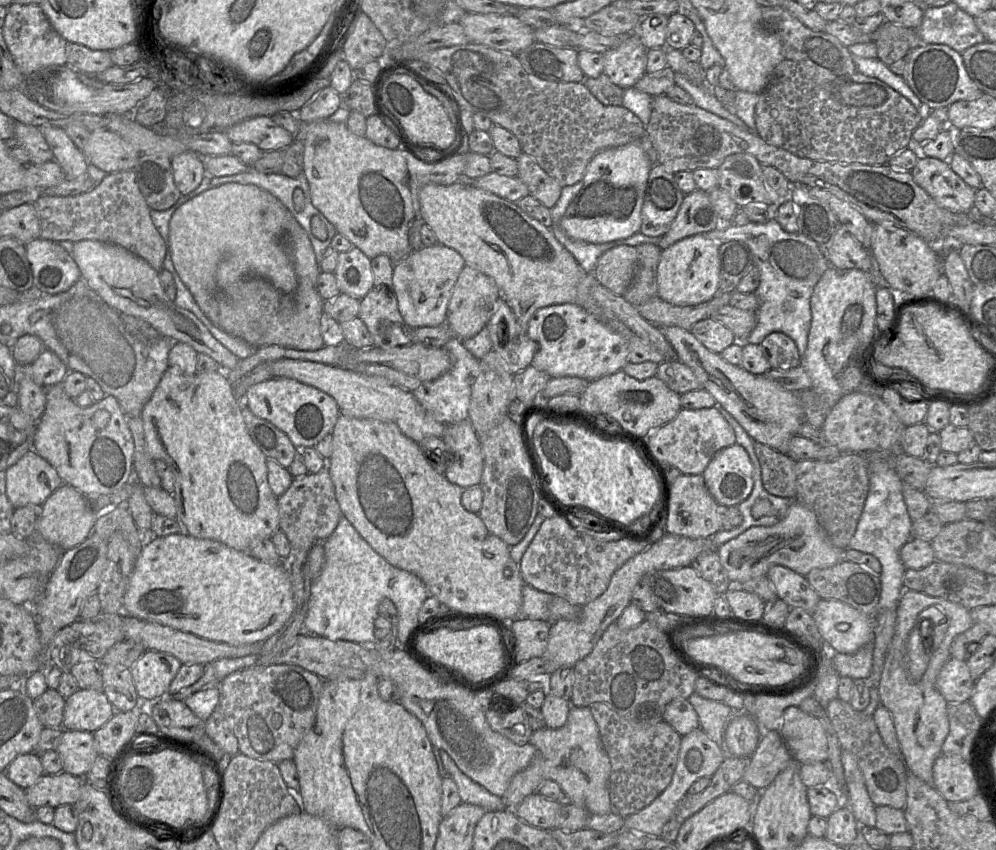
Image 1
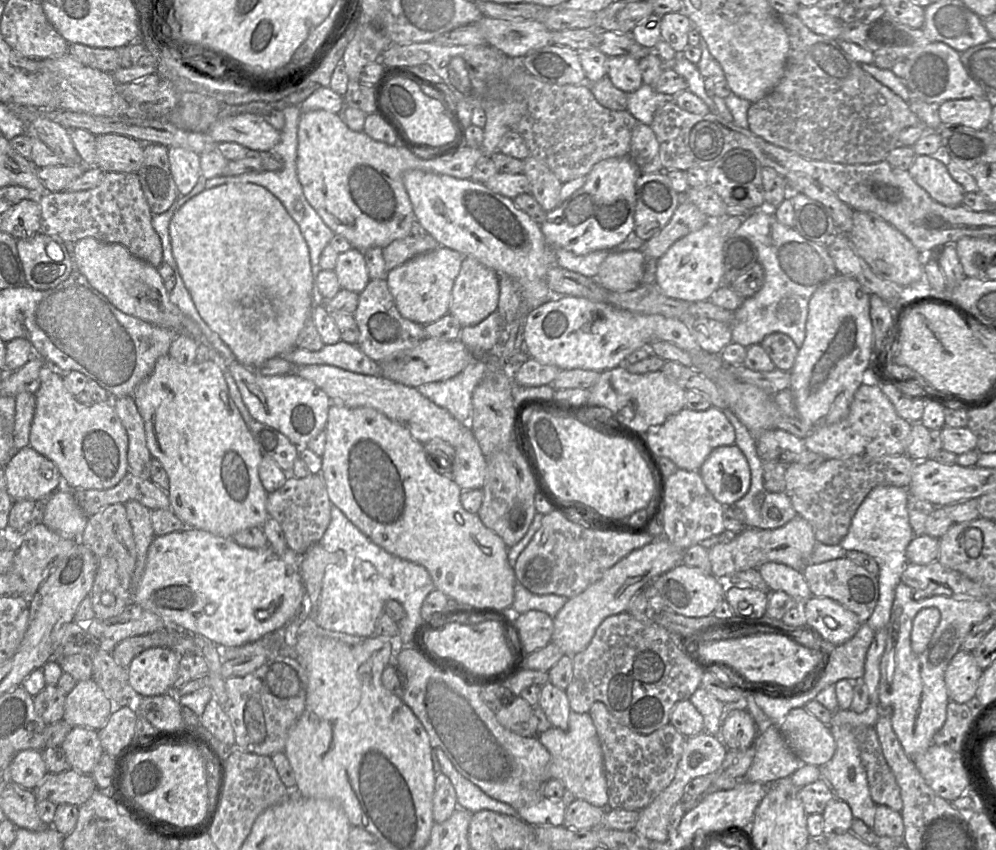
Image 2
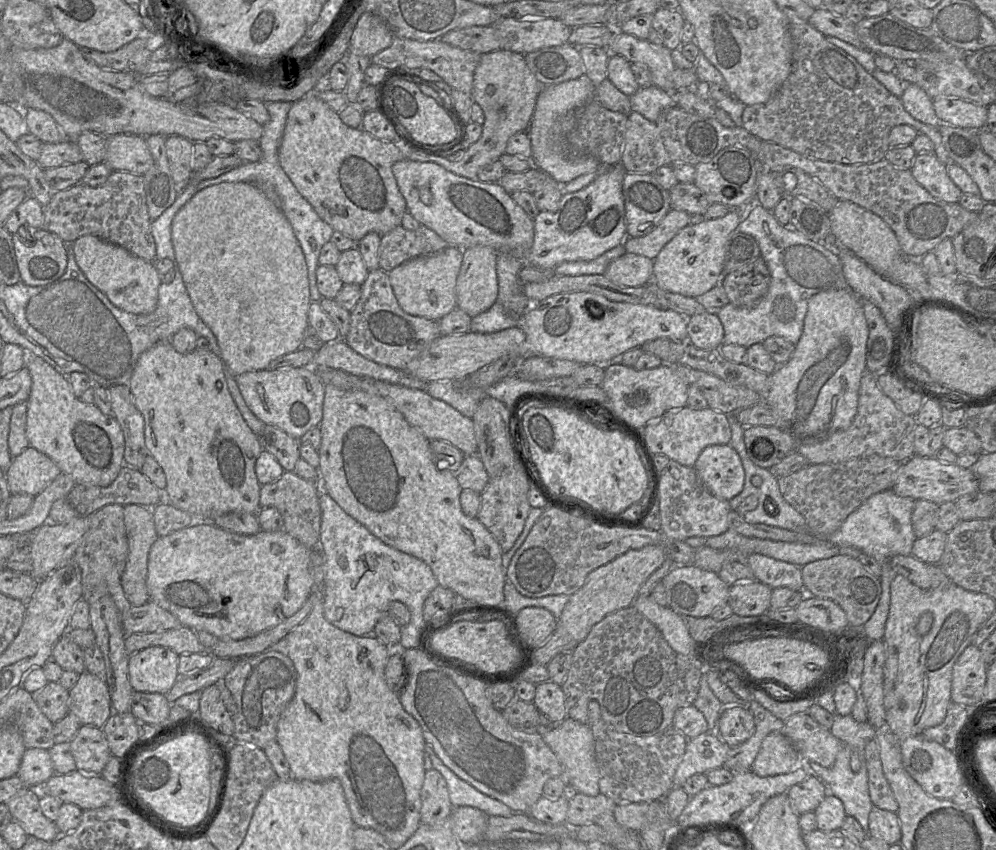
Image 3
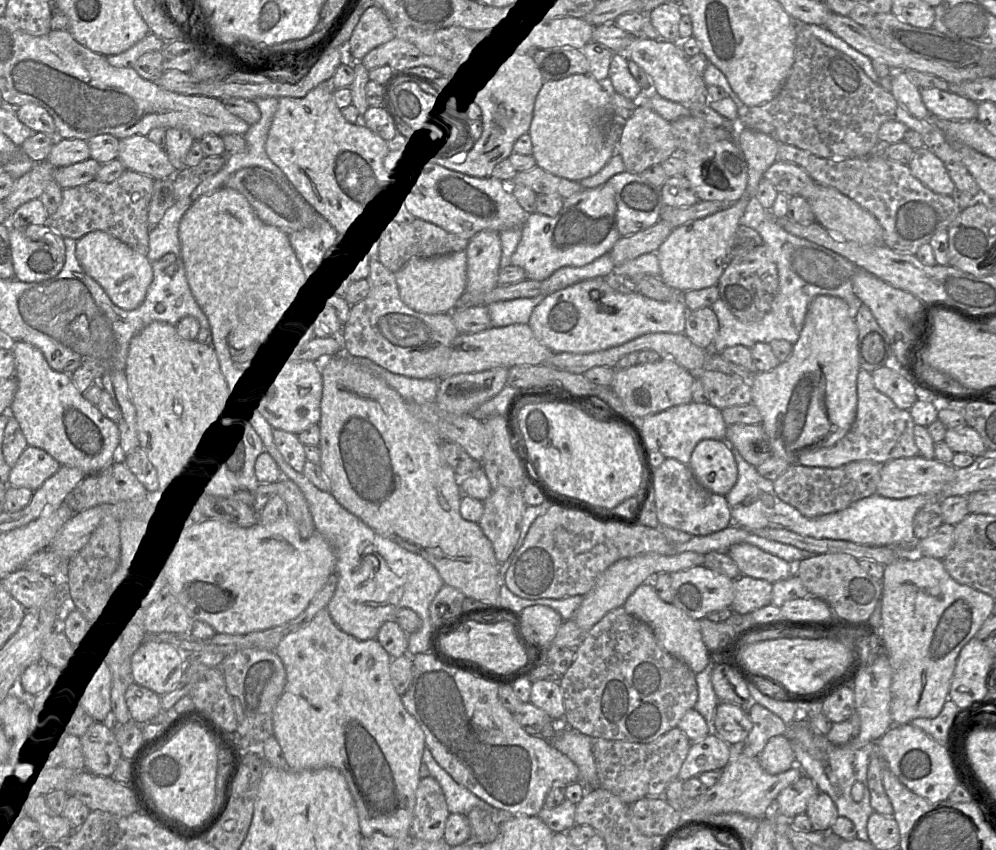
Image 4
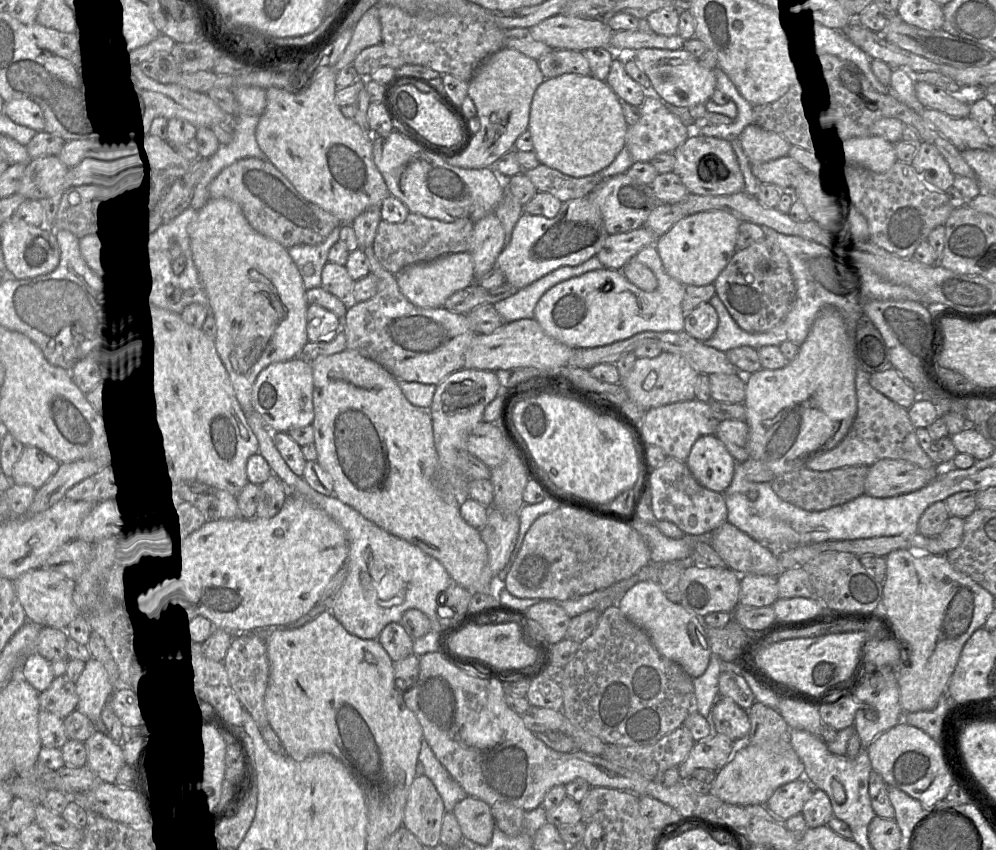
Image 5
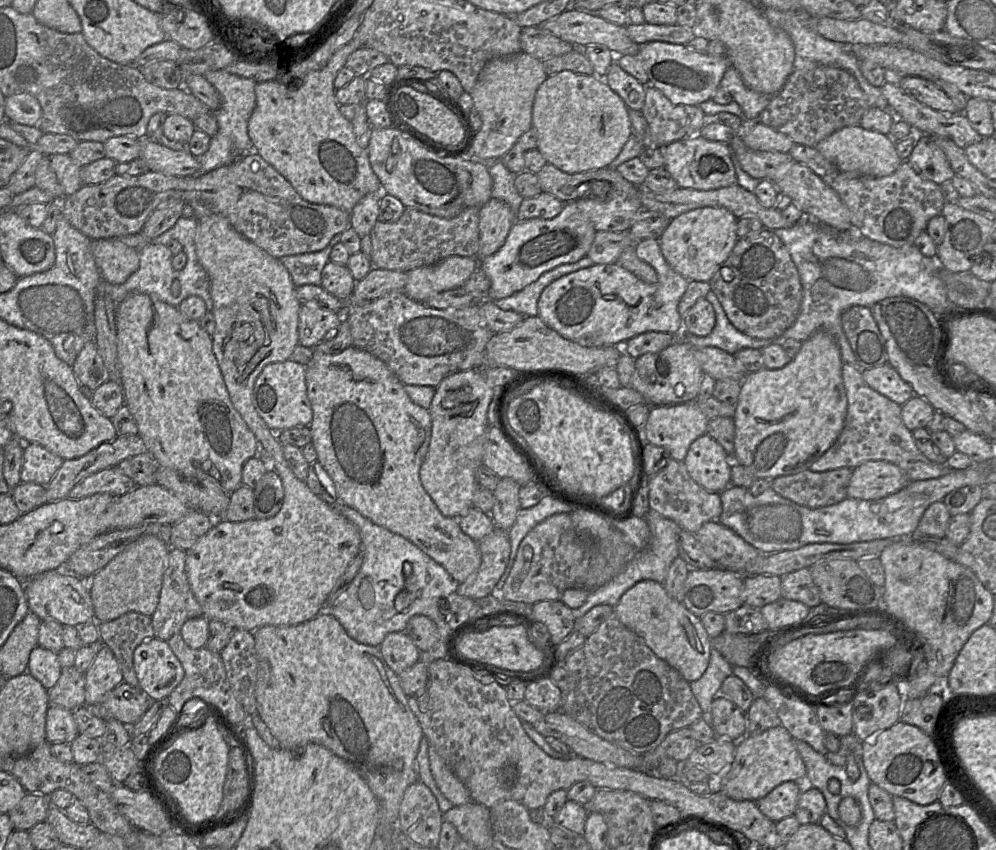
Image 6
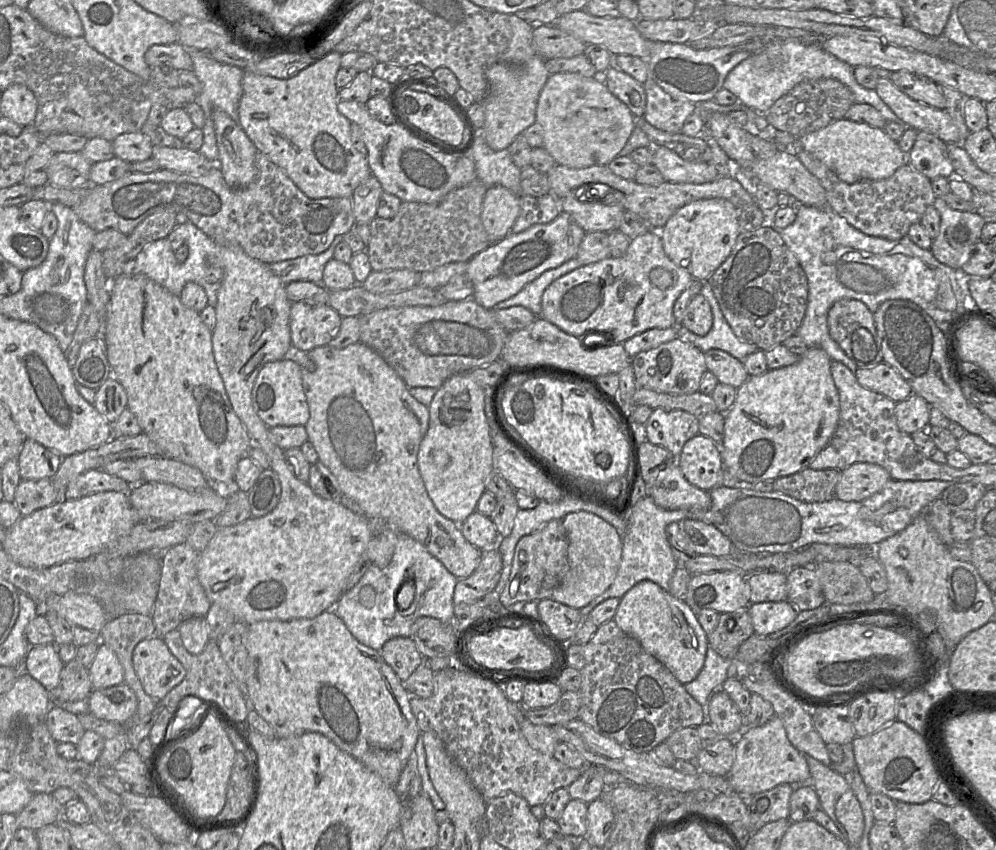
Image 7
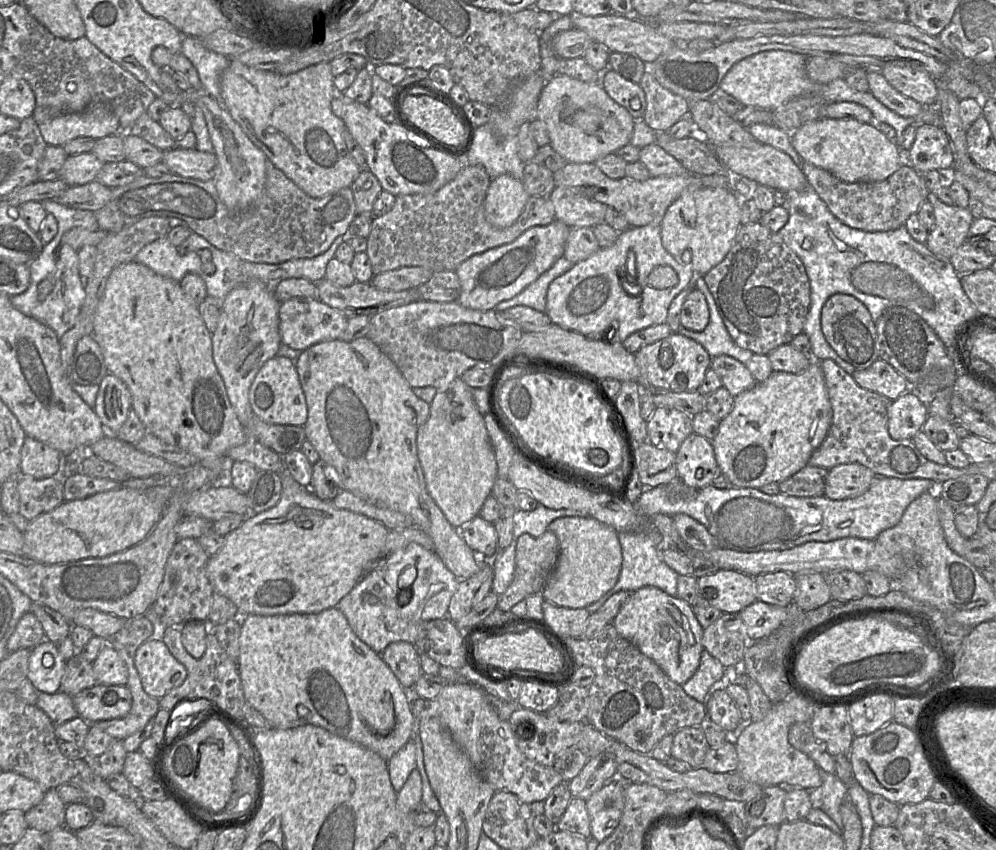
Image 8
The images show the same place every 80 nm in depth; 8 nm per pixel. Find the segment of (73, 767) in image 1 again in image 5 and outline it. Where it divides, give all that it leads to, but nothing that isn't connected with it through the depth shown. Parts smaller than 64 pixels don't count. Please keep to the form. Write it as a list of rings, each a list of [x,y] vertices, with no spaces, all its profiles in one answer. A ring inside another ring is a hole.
[[[96,730],[84,741],[86,765],[100,781],[115,783],[121,768],[126,764],[121,742],[115,742],[105,733]]]

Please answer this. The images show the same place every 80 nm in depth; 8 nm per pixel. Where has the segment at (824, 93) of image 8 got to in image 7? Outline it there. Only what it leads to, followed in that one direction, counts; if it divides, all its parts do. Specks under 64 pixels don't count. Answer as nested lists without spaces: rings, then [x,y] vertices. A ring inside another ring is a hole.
[[[794,38],[772,39],[764,43],[760,52],[750,55],[735,66],[727,75],[723,89],[733,93],[740,101],[733,105],[720,105],[716,101],[708,100],[696,102],[697,112],[712,114],[720,112],[728,114],[732,111],[743,111],[747,114],[748,123],[754,124],[759,130],[768,126],[766,112],[783,95],[803,81],[818,79],[835,79],[845,84],[853,93],[856,103],[870,104],[876,108],[887,122],[902,123],[899,117],[879,97],[876,90],[866,89],[857,83],[854,67],[825,51],[815,40]]]

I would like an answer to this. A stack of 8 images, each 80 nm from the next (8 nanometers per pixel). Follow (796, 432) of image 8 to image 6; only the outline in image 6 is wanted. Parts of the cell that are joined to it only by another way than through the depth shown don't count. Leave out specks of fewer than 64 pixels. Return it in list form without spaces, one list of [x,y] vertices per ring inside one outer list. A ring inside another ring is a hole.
[[[816,331],[796,356],[784,367],[764,368],[747,373],[733,417],[735,425],[733,463],[748,469],[755,479],[773,480],[806,470],[825,453],[839,437],[847,415],[847,395],[842,377],[843,360],[836,341],[825,331]]]

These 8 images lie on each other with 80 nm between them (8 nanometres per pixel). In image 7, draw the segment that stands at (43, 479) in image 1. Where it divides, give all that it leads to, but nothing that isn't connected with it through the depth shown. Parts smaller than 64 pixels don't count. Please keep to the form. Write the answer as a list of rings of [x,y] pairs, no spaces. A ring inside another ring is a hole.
[[[25,439],[17,457],[19,473],[22,479],[51,479],[58,471],[63,457],[38,442]]]

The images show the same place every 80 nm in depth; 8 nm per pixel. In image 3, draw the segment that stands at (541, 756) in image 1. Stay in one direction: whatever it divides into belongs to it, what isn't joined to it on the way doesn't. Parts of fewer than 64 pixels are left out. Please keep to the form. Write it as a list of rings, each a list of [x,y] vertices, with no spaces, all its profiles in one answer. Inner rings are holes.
[[[570,717],[556,724],[553,730],[542,736],[545,743],[555,753],[563,767],[563,778],[578,793],[597,796],[600,793],[600,773],[595,755],[593,732],[588,724],[580,723]]]

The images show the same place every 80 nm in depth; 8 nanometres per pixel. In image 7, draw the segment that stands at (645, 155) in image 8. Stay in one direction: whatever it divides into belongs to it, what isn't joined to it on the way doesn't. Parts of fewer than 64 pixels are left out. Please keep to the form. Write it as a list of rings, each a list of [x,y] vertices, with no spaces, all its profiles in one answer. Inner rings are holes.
[[[717,142],[707,144],[709,148],[702,155],[701,161],[687,161],[666,147],[653,146],[652,165],[657,167],[665,181],[672,183],[703,184],[718,177],[731,177],[734,162]]]

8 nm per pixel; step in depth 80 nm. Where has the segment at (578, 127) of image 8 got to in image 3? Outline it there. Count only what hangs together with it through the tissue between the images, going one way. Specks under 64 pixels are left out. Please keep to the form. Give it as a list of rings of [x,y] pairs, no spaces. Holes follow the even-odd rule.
[[[582,75],[579,78],[568,80],[559,84],[542,86],[539,93],[534,113],[527,129],[531,141],[531,162],[543,172],[561,184],[566,184],[573,179],[598,171],[603,165],[595,157],[567,157],[561,152],[561,135],[564,137],[569,132],[569,123],[588,102],[595,99],[596,86]]]

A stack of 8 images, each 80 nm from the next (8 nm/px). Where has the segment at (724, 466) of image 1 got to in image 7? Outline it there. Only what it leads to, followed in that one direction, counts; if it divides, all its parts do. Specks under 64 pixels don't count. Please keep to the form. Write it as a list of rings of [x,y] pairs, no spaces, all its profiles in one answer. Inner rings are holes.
[[[698,433],[689,439],[677,457],[677,464],[688,482],[697,488],[711,491],[721,484],[721,448],[710,437]]]

